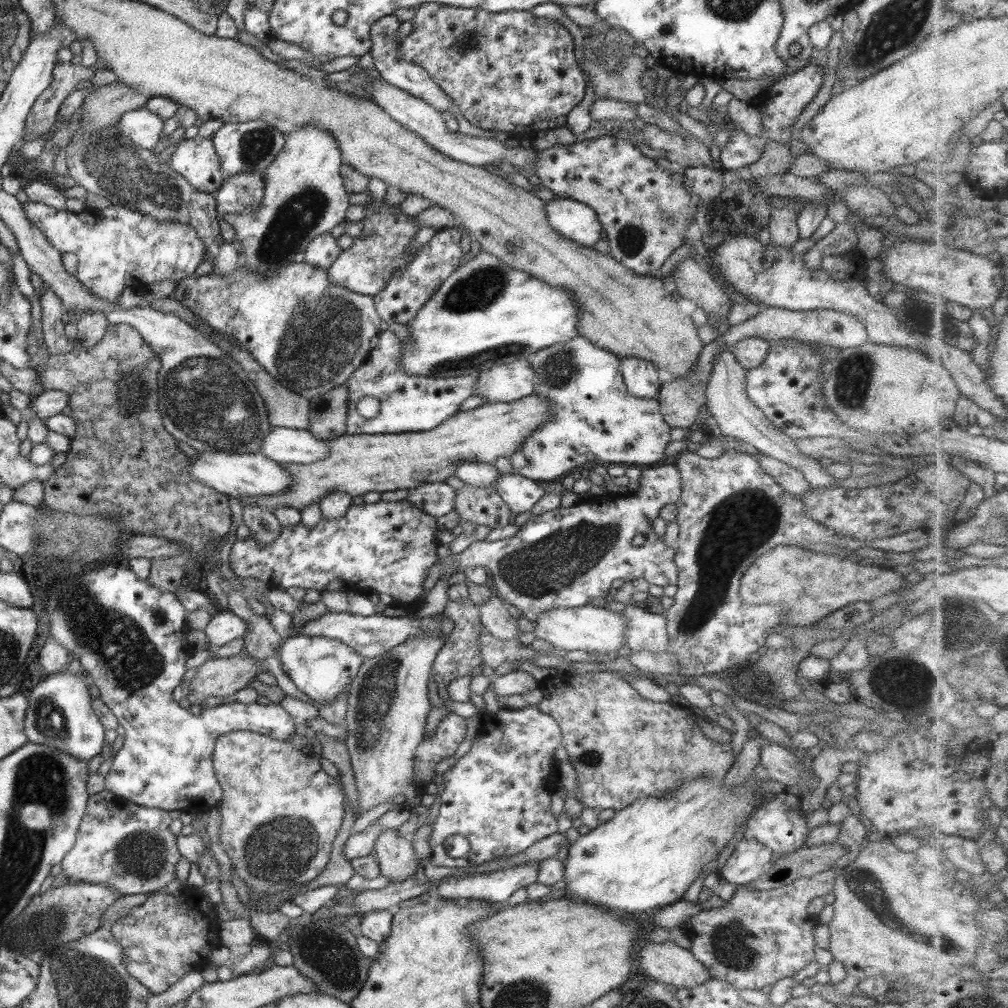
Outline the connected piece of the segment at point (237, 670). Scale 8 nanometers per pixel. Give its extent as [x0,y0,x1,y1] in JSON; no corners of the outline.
[184,654,261,704]

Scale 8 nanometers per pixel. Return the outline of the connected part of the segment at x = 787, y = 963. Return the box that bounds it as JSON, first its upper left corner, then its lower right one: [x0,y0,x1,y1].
[686,868,837,991]

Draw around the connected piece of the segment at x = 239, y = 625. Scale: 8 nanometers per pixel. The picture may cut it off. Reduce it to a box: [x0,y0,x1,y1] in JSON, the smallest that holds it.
[202,611,245,647]

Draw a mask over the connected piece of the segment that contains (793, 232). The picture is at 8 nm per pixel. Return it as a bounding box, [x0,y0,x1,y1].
[767,206,798,248]

